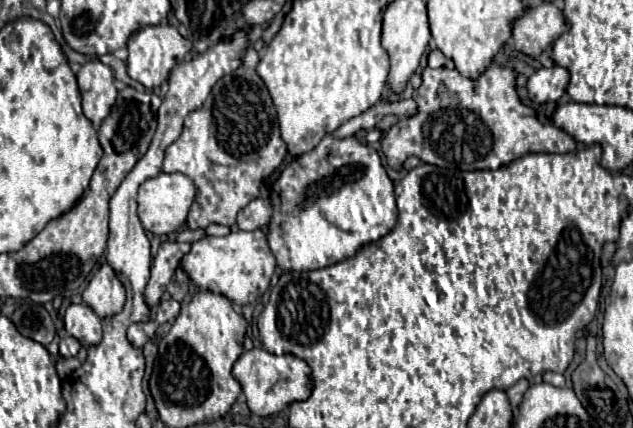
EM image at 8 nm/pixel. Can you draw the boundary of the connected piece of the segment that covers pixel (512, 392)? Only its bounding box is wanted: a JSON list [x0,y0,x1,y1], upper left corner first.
[507,379,529,407]

